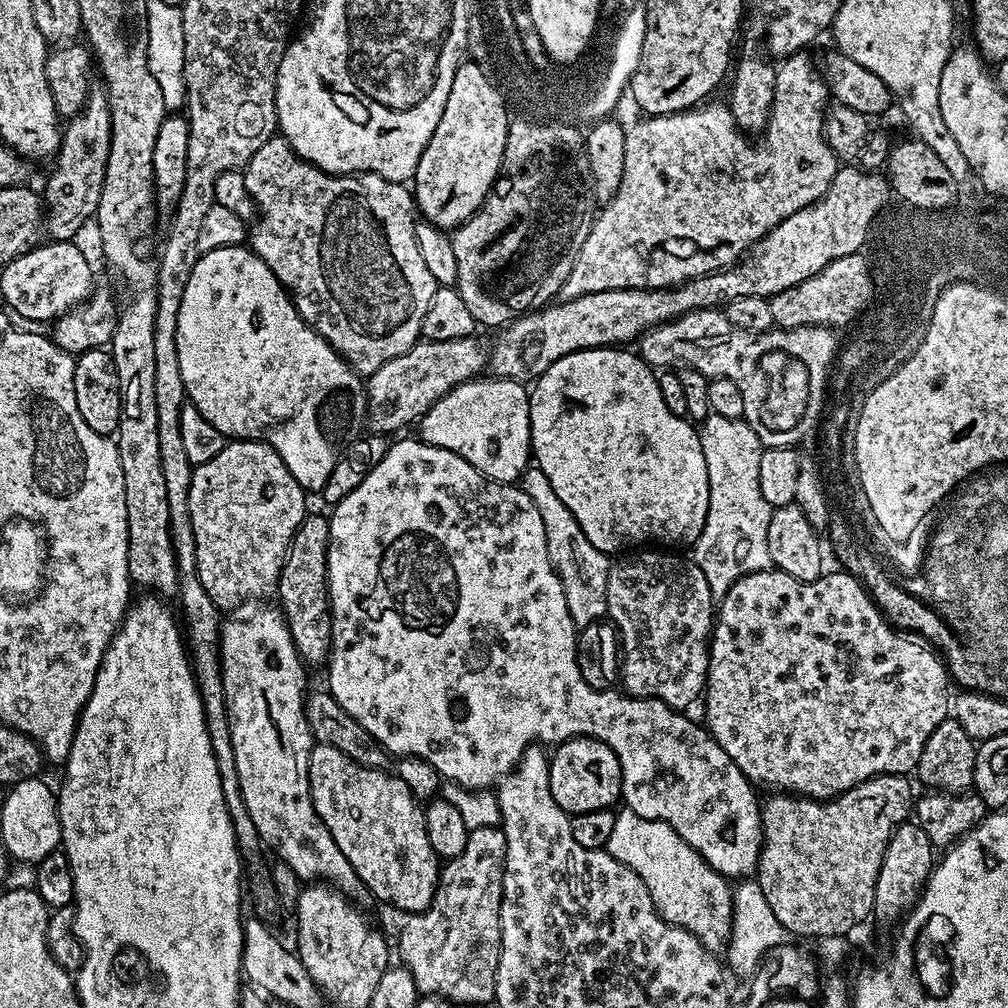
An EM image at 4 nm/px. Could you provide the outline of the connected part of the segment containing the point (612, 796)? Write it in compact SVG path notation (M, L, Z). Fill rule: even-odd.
M576 736L559 745L551 753L548 773L550 794L554 794L554 802L558 802L558 806L562 806L562 810L569 814L612 808L615 800L621 799L618 758L610 746L590 736Z

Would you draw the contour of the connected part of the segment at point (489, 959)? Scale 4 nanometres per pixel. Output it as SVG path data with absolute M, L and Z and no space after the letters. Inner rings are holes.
M477 826L468 833L466 850L447 861L440 870L440 882L431 906L425 912L409 915L400 932L403 967L414 978L417 990L456 1004L489 1004L496 999L496 971L500 961L500 907L504 891L504 851L506 838L496 826Z

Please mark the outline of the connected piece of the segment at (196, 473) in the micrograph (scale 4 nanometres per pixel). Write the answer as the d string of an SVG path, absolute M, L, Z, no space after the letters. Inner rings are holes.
M232 440L225 443L222 454L202 462L192 469L190 482L190 522L194 526L194 542L198 554L198 578L206 586L206 594L222 610L236 608L251 596L275 593L280 583L280 571L288 556L294 534L303 522L306 493L286 470L286 462L262 440Z

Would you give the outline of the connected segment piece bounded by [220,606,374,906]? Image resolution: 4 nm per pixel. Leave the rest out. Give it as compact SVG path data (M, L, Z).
M273 606L264 608L245 620L225 619L220 626L220 661L230 734L234 742L234 762L238 766L238 782L242 786L242 798L246 798L246 810L250 810L250 818L260 835L261 845L271 855L273 852L279 863L290 866L290 870L298 874L301 882L327 882L357 906L373 903L372 893L368 891L362 878L358 878L346 854L338 850L338 842L334 842L330 830L326 830L322 818L318 818L314 810L308 781L308 763L314 741L304 713L306 665L294 646L283 611Z

